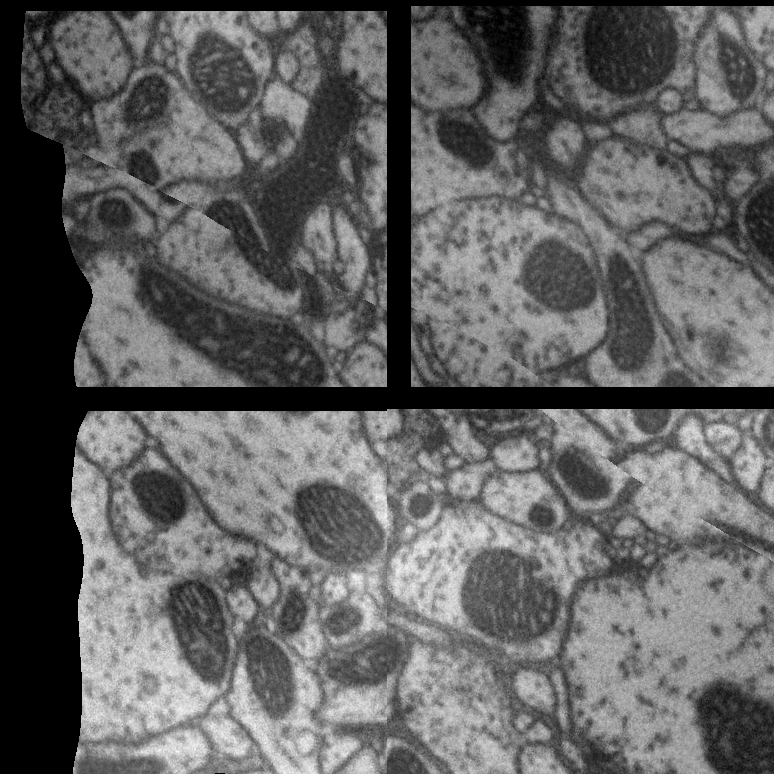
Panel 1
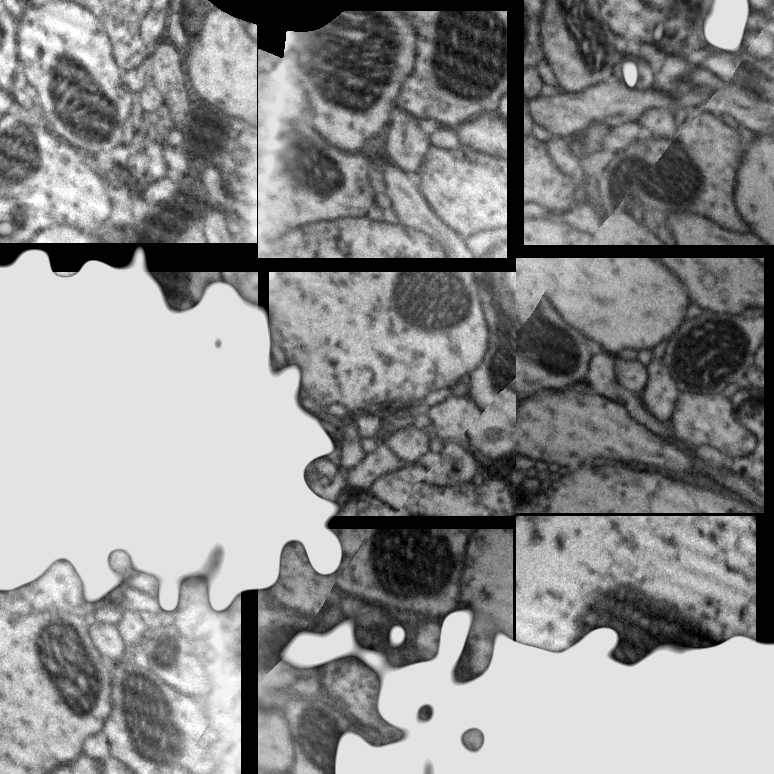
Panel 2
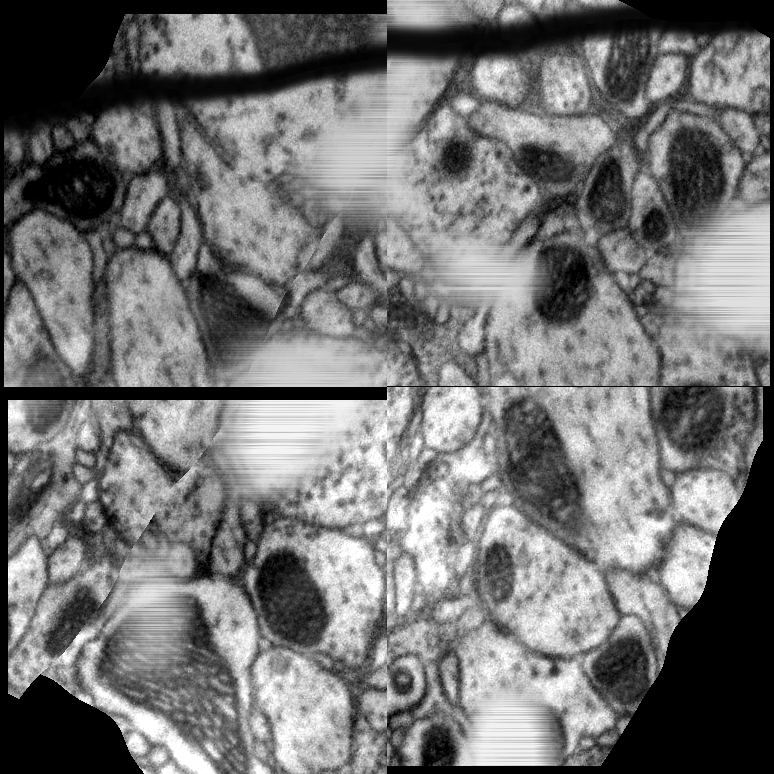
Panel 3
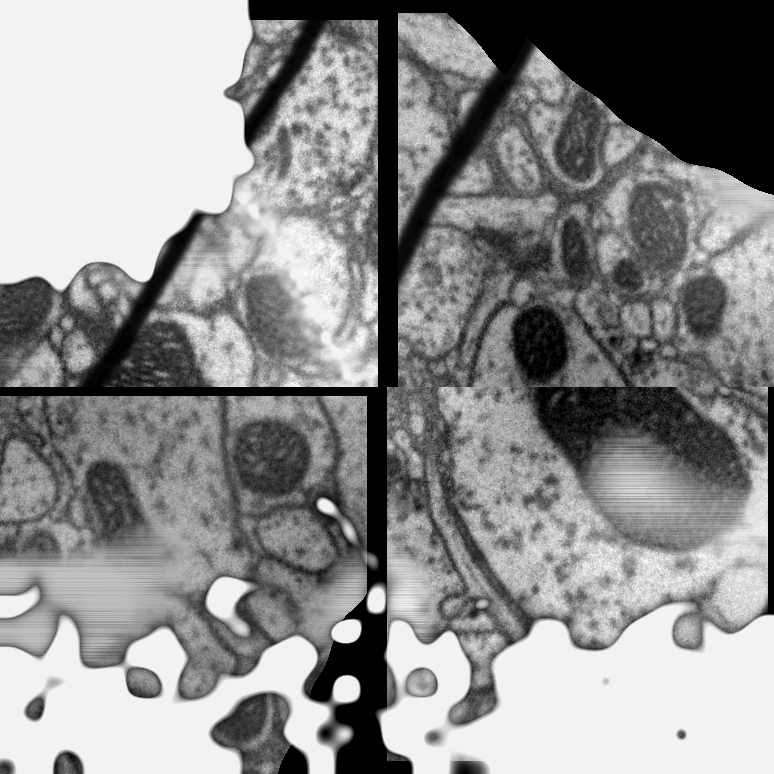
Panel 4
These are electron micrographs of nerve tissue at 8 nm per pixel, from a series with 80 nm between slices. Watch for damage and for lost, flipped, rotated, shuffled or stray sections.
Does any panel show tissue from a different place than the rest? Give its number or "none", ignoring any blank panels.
none

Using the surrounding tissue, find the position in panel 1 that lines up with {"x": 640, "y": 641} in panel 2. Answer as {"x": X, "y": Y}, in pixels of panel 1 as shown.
{"x": 741, "y": 723}

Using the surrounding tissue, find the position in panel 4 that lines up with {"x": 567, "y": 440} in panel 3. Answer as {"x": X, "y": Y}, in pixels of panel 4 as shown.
{"x": 152, "y": 503}

